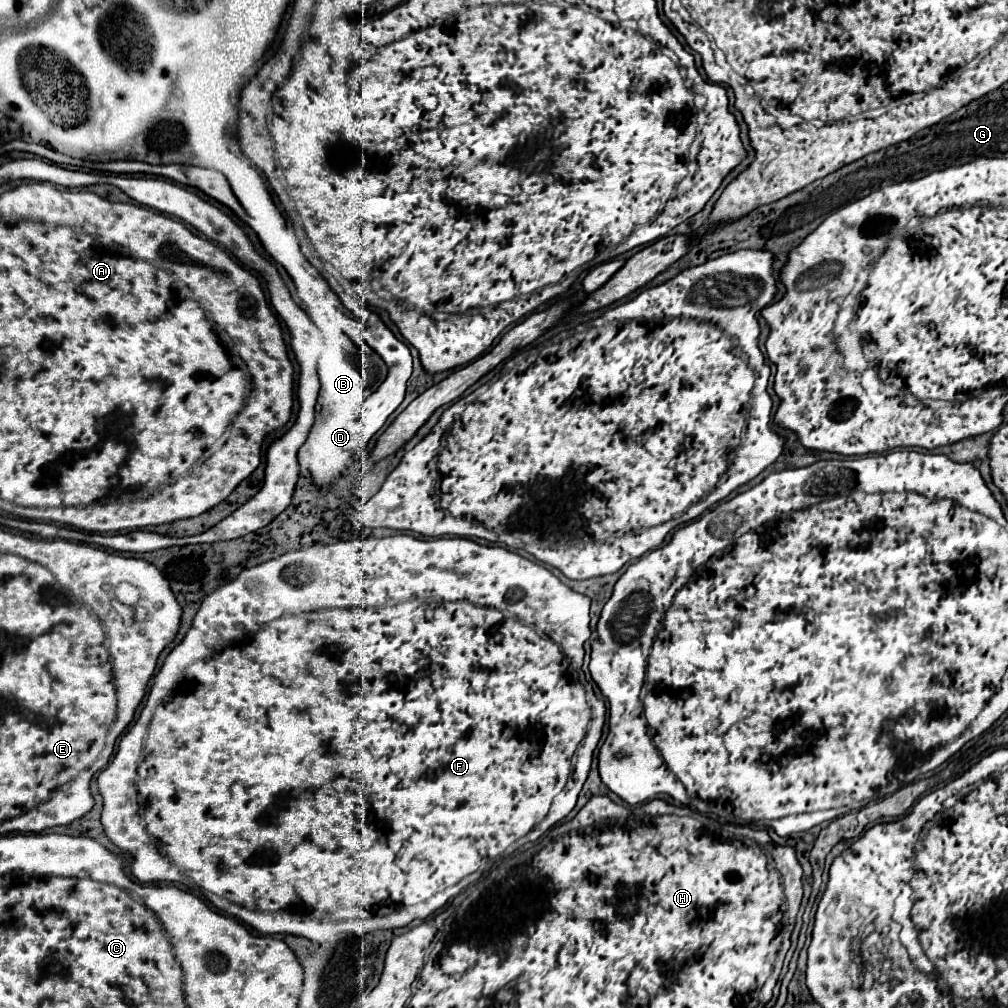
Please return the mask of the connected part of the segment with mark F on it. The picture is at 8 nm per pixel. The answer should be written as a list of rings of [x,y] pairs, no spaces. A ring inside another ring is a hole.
[[[394,535],[394,537],[384,537],[384,539],[370,537],[356,538],[348,541],[340,540],[338,543],[334,543],[334,545],[314,545],[314,547],[304,549],[304,551],[286,553],[284,557],[278,557],[278,559],[266,561],[262,565],[244,569],[234,581],[218,587],[214,593],[210,593],[202,601],[202,605],[200,605],[200,609],[198,609],[198,613],[196,613],[196,617],[192,621],[192,627],[190,627],[188,635],[184,637],[184,641],[180,645],[176,645],[168,653],[160,673],[154,677],[150,693],[146,697],[146,705],[144,705],[140,717],[124,733],[124,737],[120,739],[118,753],[114,755],[110,765],[98,775],[98,789],[100,789],[102,799],[104,799],[102,827],[106,831],[106,837],[114,845],[118,845],[124,853],[128,853],[132,857],[132,873],[134,873],[134,877],[138,881],[142,881],[142,883],[154,883],[154,881],[181,883],[182,873],[183,880],[185,879],[184,882],[186,882],[189,889],[198,889],[200,895],[219,911],[244,921],[246,925],[250,925],[256,931],[263,933],[262,935],[298,935],[298,941],[310,941],[308,943],[310,947],[314,947],[314,945],[334,945],[336,947],[339,942],[355,933],[368,933],[368,931],[376,931],[376,929],[404,927],[404,925],[408,925],[414,919],[425,920],[437,910],[443,908],[450,899],[461,893],[471,883],[488,874],[490,870],[494,869],[502,861],[505,855],[511,854],[527,844],[536,842],[574,809],[578,793],[580,793],[580,789],[582,789],[586,777],[588,777],[588,769],[590,769],[590,761],[592,761],[592,751],[594,751],[594,747],[596,747],[596,743],[598,743],[598,739],[602,735],[602,723],[605,723],[607,711],[604,699],[597,697],[593,690],[590,689],[588,681],[584,679],[584,671],[582,671],[584,643],[592,635],[588,609],[590,609],[590,599],[586,595],[580,595],[580,593],[572,591],[570,587],[566,587],[546,567],[542,567],[542,565],[538,565],[538,563],[534,563],[534,561],[530,561],[530,559],[526,559],[526,557],[514,553],[514,551],[498,547],[497,544],[480,545],[480,543],[464,537],[416,539],[412,535]]]

